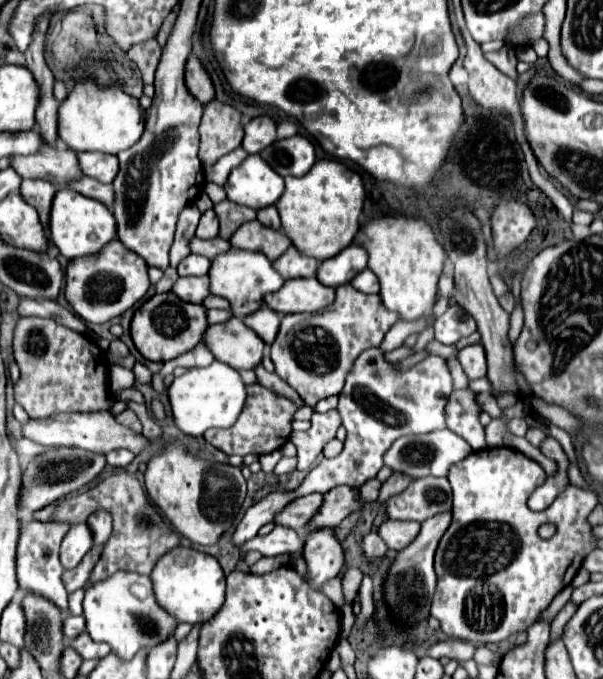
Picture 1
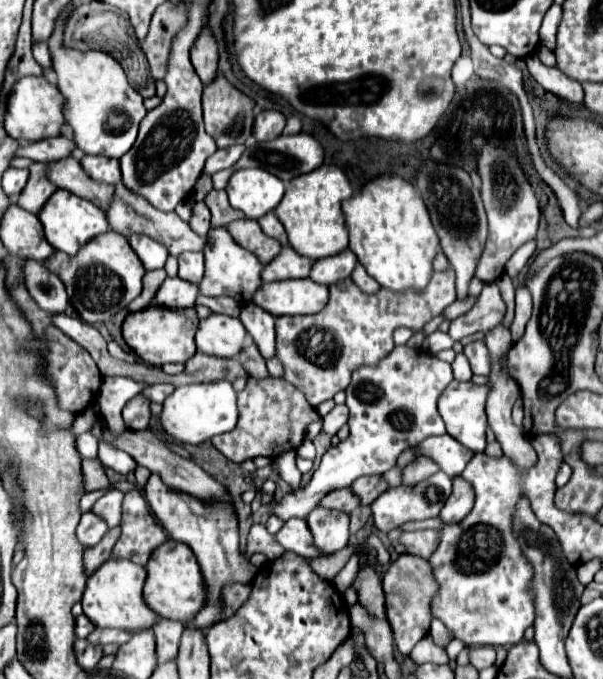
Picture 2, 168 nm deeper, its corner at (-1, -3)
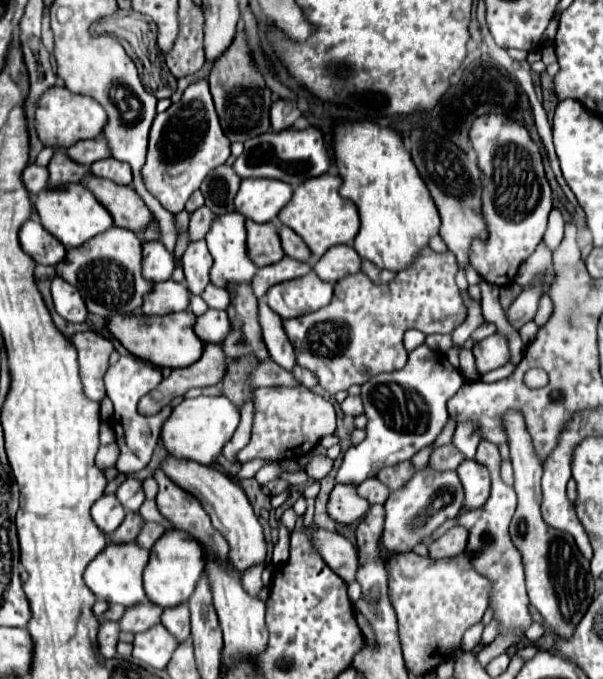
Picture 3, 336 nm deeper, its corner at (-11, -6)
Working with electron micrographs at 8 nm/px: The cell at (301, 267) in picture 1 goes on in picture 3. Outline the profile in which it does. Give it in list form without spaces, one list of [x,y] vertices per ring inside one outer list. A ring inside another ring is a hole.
[[[285,256],[277,264],[259,268],[257,276],[253,278],[253,292],[261,300],[267,292],[267,288],[271,288],[275,284],[281,284],[281,282],[287,282],[287,280],[293,280],[293,278],[301,278],[309,272],[311,272],[311,266],[307,262],[299,262],[299,260],[293,260],[293,258]]]

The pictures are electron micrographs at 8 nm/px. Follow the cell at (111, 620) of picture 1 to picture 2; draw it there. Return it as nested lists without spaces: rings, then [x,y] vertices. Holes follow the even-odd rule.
[[[109,559],[105,561],[93,575],[87,579],[87,587],[83,591],[83,611],[85,615],[97,625],[97,627],[115,627],[125,631],[141,631],[155,623],[157,615],[145,605],[143,601],[143,583],[145,583],[147,571],[145,567],[129,561],[129,559]]]

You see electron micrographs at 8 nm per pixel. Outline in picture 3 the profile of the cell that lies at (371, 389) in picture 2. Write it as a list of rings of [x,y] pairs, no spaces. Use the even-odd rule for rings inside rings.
[[[425,344],[409,352],[409,360],[401,370],[369,378],[361,386],[367,438],[343,454],[335,484],[359,484],[377,476],[381,468],[405,462],[421,448],[433,444],[449,420],[445,404],[463,384],[465,380],[461,372],[449,364],[447,356],[427,348]]]

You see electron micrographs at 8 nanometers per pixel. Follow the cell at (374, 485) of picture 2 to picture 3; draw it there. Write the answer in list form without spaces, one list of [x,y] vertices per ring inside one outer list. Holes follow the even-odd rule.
[[[401,462],[399,466],[389,466],[389,468],[381,470],[381,472],[377,474],[377,478],[379,478],[389,490],[399,490],[401,486],[405,486],[405,484],[411,480],[413,474],[415,474],[415,470],[413,470],[411,462]]]

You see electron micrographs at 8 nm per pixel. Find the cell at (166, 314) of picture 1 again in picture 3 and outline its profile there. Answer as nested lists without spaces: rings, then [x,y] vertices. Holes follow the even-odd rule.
[[[191,310],[165,314],[165,316],[115,316],[109,322],[109,332],[133,354],[141,360],[147,360],[159,368],[185,368],[197,362],[203,354],[205,344],[195,334],[195,320],[197,316]]]

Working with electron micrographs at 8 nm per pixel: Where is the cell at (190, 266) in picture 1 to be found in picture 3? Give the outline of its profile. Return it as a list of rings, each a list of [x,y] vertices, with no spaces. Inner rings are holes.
[[[205,240],[191,242],[183,254],[183,270],[185,282],[191,294],[203,294],[209,284],[209,270],[213,266],[213,258],[205,246]]]

